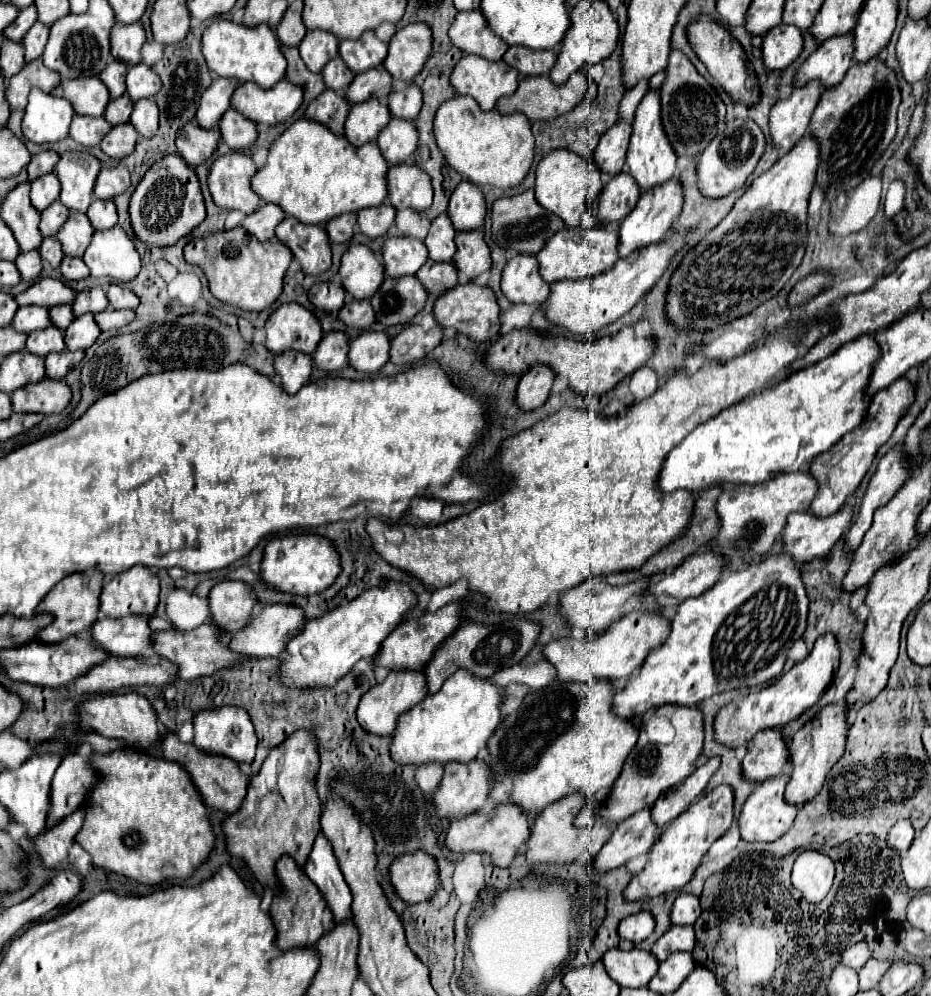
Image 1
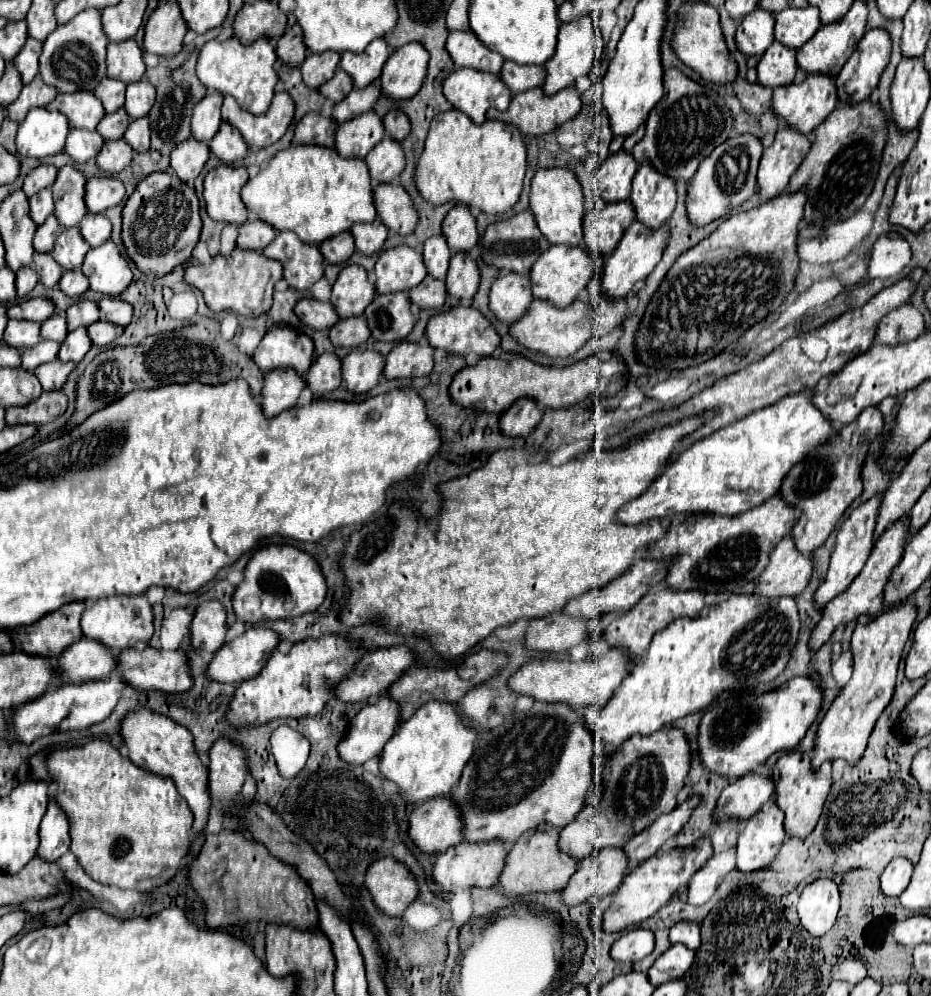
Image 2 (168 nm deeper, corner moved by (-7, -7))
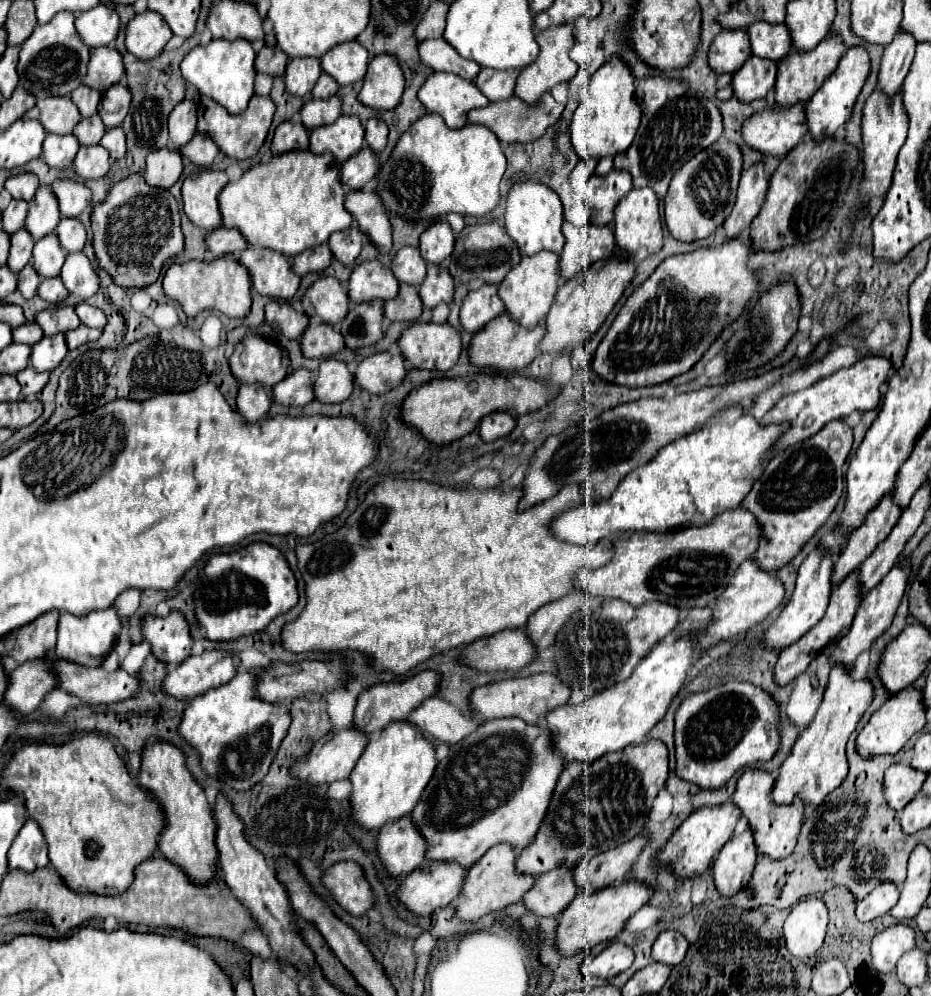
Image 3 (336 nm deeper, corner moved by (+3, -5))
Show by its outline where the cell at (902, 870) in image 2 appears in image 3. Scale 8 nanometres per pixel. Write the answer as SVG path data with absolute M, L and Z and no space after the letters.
M884 880L884 884L878 884L874 892L870 892L864 900L858 902L858 908L856 908L858 920L868 922L868 920L874 920L876 916L886 914L898 902L898 896L900 896L898 886L892 884L890 880Z

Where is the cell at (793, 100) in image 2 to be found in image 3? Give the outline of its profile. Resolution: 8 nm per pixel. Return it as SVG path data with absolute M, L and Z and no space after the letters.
M804 104L792 108L766 106L754 112L742 126L744 142L766 156L786 156L808 132Z

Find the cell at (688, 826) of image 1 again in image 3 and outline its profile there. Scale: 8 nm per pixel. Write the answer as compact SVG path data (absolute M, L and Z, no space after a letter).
M626 880L620 886L608 886L608 888L596 890L586 900L582 894L576 896L572 904L558 918L556 946L560 954L572 956L576 952L590 950L600 942L612 940L624 928L626 920L634 916L634 912L638 912L650 898L652 898L652 886L638 880Z

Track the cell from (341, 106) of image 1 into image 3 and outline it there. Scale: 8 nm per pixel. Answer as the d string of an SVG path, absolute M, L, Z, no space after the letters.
M298 120L282 122L272 138L272 154L284 154L292 150L308 150L310 146L310 130L304 128Z

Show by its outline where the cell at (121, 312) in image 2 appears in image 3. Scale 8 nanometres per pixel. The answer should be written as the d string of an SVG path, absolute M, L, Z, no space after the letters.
M80 302L78 306L76 306L76 314L80 316L80 320L82 320L82 324L86 324L86 326L90 326L90 328L104 328L106 326L106 314L100 310L100 308L96 308L96 306L90 306L90 304L86 304L86 302Z

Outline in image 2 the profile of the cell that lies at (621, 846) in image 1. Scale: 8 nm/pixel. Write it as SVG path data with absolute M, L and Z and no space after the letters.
M600 850L578 864L568 886L560 892L562 904L576 906L590 900L590 896L608 896L622 884L626 872L628 866L622 850Z

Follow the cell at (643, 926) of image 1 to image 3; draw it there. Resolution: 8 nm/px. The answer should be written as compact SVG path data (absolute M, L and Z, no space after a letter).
M610 942L598 956L594 956L592 960L592 976L600 976L600 978L612 978L620 972L624 972L626 968L630 968L634 956L632 956L632 948L628 948L622 942Z

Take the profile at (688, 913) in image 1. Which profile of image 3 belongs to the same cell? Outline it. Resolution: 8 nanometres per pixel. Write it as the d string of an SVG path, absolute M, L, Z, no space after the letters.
M664 930L660 932L660 936L652 946L652 960L676 966L684 960L686 950L688 950L688 942L684 940L684 936L680 936L680 932Z

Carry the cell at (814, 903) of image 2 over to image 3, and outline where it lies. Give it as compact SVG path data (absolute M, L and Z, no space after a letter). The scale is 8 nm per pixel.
M806 898L792 906L784 922L784 938L788 950L796 958L812 956L824 942L828 924L826 904L818 898Z

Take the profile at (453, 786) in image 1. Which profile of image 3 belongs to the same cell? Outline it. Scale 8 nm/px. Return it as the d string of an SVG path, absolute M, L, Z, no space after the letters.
M408 816L380 828L378 852L392 876L408 874L424 864L424 840L420 840L420 832L412 828Z

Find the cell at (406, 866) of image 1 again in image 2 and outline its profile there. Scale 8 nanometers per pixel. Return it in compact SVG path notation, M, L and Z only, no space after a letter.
M380 858L372 862L366 870L364 886L370 892L378 910L386 916L398 916L412 904L418 896L418 886L414 876L404 864L392 858Z

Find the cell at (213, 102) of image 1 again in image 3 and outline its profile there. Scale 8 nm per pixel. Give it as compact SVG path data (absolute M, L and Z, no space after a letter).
M182 100L168 118L170 140L176 148L182 148L196 134L196 102Z

